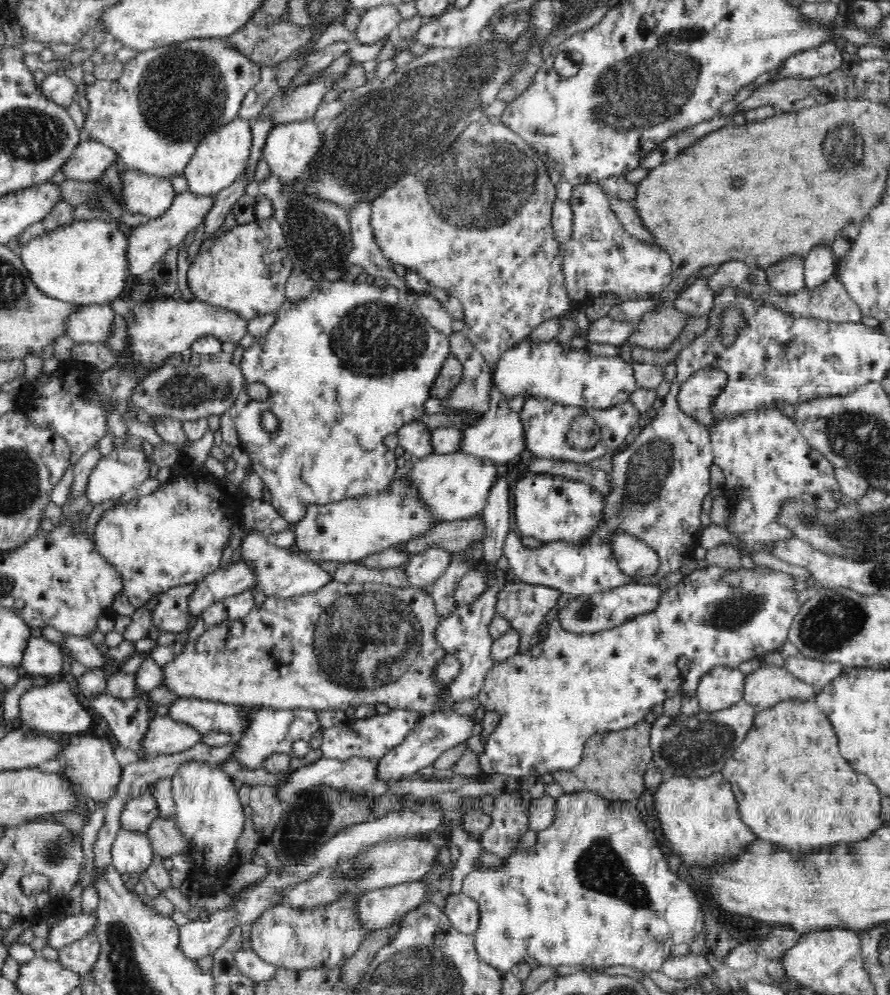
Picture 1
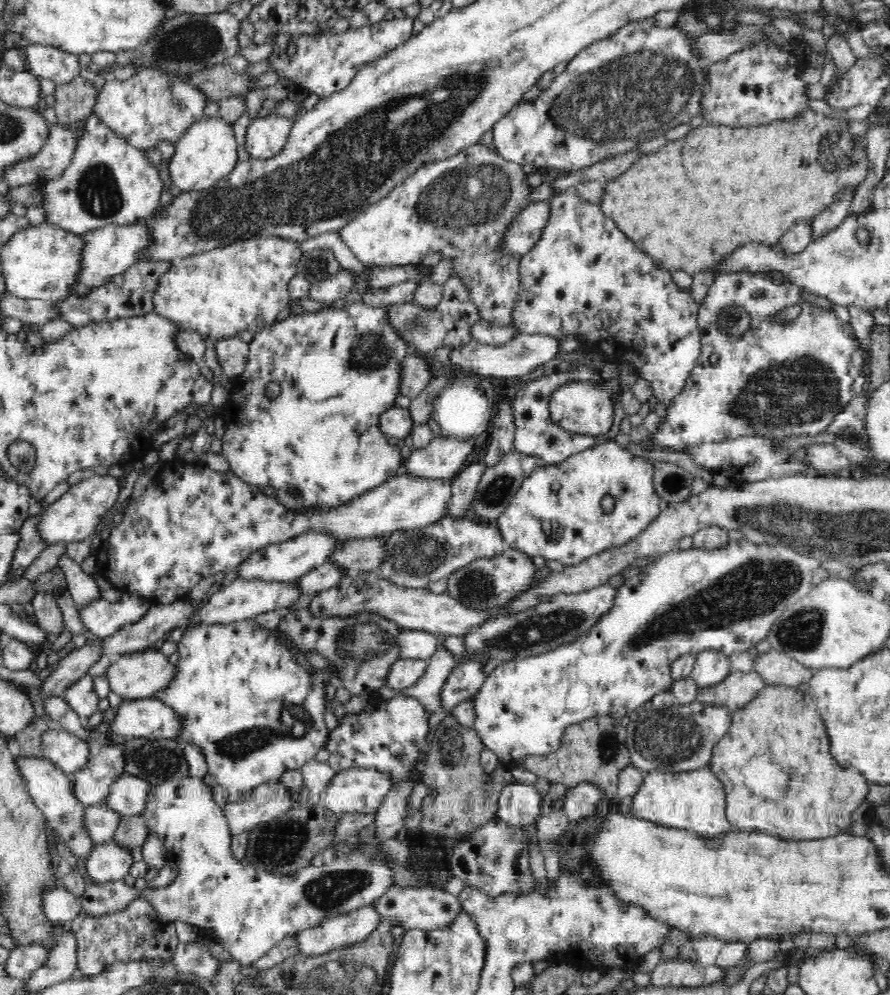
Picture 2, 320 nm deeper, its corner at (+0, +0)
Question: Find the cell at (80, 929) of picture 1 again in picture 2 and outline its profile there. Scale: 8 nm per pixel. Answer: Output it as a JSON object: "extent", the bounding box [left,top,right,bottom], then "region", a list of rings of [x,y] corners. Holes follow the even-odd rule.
{"extent":[5,941,50,979],"region":[[[30,941],[14,947],[5,964],[10,977],[28,979],[36,970],[39,970],[47,962],[50,954],[48,947],[40,941]]]}

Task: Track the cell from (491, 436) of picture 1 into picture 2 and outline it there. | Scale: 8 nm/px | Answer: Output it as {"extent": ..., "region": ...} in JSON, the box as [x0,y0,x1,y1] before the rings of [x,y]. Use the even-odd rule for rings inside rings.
{"extent":[403,437,476,478],"region":[[[436,437],[422,449],[414,449],[403,461],[406,472],[425,478],[454,478],[462,468],[468,456],[474,452],[476,440],[454,437]]]}

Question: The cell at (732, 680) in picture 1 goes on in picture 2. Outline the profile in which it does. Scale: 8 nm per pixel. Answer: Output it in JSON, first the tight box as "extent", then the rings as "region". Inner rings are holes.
{"extent":[691,650,730,689],"region":[[[706,650],[695,657],[691,678],[702,689],[721,684],[730,673],[730,659],[724,653]]]}

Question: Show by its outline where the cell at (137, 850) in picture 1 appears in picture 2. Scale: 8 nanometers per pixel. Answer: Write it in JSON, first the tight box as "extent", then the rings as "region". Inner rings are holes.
{"extent":[86,839,134,883],"region":[[[112,839],[92,848],[86,860],[86,874],[96,883],[119,881],[130,874],[132,864],[134,856],[130,849]]]}

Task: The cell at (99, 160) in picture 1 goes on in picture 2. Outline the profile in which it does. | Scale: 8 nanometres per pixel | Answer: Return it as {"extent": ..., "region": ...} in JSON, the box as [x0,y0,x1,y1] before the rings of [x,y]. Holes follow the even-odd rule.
{"extent":[2,124,82,188],"region":[[[60,124],[50,125],[50,136],[44,148],[30,160],[18,162],[2,176],[9,188],[60,179],[74,160],[82,131],[70,130]]]}

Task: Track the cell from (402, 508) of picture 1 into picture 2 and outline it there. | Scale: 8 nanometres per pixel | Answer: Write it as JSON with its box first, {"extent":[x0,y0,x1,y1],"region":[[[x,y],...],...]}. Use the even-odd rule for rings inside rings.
{"extent":[237,529,344,581],"region":[[[306,529],[290,540],[266,546],[251,553],[251,555],[237,567],[240,577],[262,577],[266,580],[296,581],[308,574],[310,570],[322,566],[326,561],[330,561],[330,556],[336,554],[338,548],[342,548],[344,539],[338,535],[326,531],[326,529]]]}

